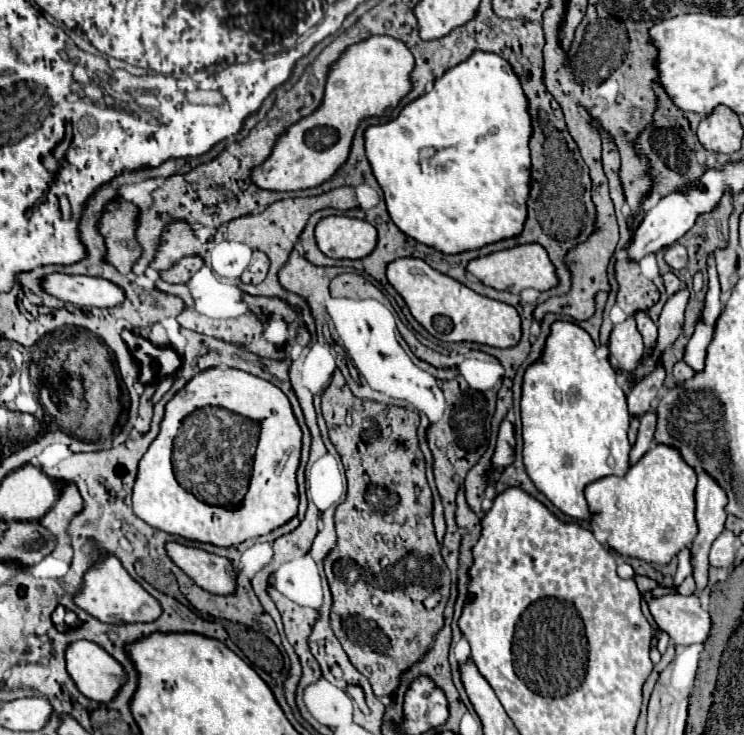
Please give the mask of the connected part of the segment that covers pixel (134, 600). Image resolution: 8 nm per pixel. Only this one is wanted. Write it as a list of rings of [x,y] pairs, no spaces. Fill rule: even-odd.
[[[103,556],[97,564],[93,564],[83,578],[83,586],[75,596],[75,604],[83,610],[87,610],[91,616],[95,616],[101,622],[107,624],[135,624],[135,622],[153,622],[161,616],[161,604],[143,590],[141,584],[137,584],[129,572],[121,566],[121,562],[115,556]]]

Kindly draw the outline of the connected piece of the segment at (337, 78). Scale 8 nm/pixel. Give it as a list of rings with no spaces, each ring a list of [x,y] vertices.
[[[371,36],[349,46],[331,66],[325,98],[317,112],[301,118],[279,136],[265,164],[253,170],[253,182],[265,190],[305,190],[329,180],[349,158],[351,142],[361,120],[383,116],[411,90],[415,58],[405,42],[391,36]]]

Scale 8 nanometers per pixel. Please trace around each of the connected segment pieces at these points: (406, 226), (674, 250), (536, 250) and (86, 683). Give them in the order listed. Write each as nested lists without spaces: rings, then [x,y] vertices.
[[[477,50],[469,60],[435,80],[431,92],[407,104],[399,118],[387,124],[369,126],[365,132],[365,150],[373,174],[383,188],[387,210],[395,226],[403,234],[443,254],[461,254],[521,234],[521,226],[525,224],[525,202],[529,198],[531,136],[529,100],[513,68],[505,58]]]
[[[673,244],[665,250],[665,260],[673,270],[681,270],[687,264],[687,250],[683,244]]]
[[[523,244],[523,246],[509,248],[509,250],[493,252],[489,256],[481,256],[477,260],[471,260],[467,270],[469,270],[469,274],[477,276],[483,284],[487,284],[495,290],[505,290],[505,292],[513,292],[513,294],[519,294],[525,288],[535,288],[539,292],[545,292],[559,284],[555,266],[549,260],[547,250],[537,244]]]
[[[89,640],[73,642],[73,644],[67,648],[65,660],[67,660],[67,672],[69,672],[71,678],[75,680],[77,688],[79,688],[89,700],[109,704],[109,702],[113,702],[113,700],[117,698],[119,688],[127,682],[127,674],[125,674],[125,670],[123,670],[123,666],[121,666],[109,652],[105,652],[101,646],[97,646],[95,642],[89,642]]]

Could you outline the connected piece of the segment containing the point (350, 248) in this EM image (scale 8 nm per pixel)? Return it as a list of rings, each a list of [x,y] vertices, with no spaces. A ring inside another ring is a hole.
[[[329,216],[315,228],[317,246],[329,258],[359,260],[369,256],[377,246],[377,230],[357,218]]]

